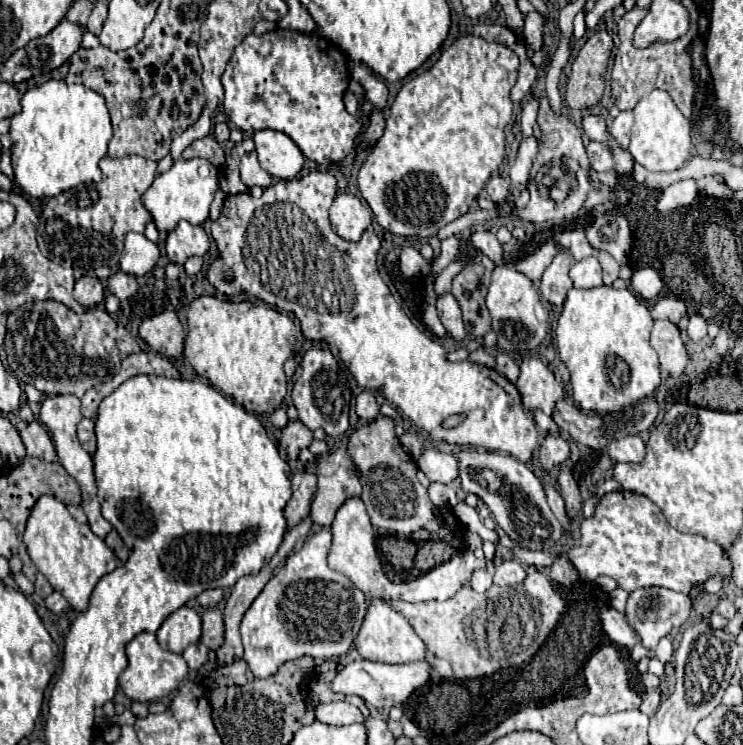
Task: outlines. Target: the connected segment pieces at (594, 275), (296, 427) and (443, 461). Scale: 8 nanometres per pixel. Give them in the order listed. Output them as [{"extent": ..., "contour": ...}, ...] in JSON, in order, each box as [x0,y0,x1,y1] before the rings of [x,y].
[{"extent":[569,257,601,289],"contour":[[[585,257],[577,261],[569,271],[573,285],[577,289],[591,289],[601,285],[601,265],[595,257]]]},{"extent":[279,419,313,461],"contour":[[[299,419],[297,421],[289,421],[281,431],[279,451],[285,455],[285,459],[295,461],[299,451],[309,447],[311,441],[313,441],[313,431],[309,427],[305,427]]]},{"extent":[417,449,459,483],"contour":[[[437,449],[423,451],[423,455],[417,459],[417,465],[427,475],[429,481],[437,481],[437,483],[451,483],[459,475],[455,457],[441,453]]]}]

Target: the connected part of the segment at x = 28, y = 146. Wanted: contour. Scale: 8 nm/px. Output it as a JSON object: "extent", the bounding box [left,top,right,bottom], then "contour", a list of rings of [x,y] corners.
{"extent":[9,79,113,197],"contour":[[[51,79],[23,95],[21,113],[11,117],[9,137],[13,141],[11,163],[15,171],[15,183],[31,197],[53,197],[77,187],[79,183],[99,183],[101,171],[97,163],[107,155],[107,143],[113,137],[113,131],[105,99],[99,93],[85,85],[69,85],[63,79]]]}

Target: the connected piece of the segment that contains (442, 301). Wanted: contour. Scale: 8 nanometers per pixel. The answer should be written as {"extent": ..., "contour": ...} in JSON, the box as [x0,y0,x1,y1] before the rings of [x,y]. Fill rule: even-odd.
{"extent":[437,293,465,341],"contour":[[[445,293],[445,295],[437,297],[437,311],[439,311],[441,323],[445,325],[447,333],[453,339],[461,341],[465,337],[463,317],[461,317],[461,311],[459,311],[459,303],[455,303],[455,297],[451,293]]]}

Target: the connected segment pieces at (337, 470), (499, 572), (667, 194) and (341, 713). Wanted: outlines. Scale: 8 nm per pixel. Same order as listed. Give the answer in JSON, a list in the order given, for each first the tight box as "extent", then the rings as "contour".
[{"extent":[311,449,361,529],"contour":[[[337,449],[327,457],[317,459],[319,491],[311,505],[311,519],[329,529],[335,511],[353,495],[361,495],[357,469],[347,449]]]},{"extent":[493,561,525,587],"contour":[[[503,561],[495,567],[493,583],[501,587],[517,587],[525,579],[525,569],[517,561]]]},{"extent":[657,179,697,213],"contour":[[[693,179],[677,181],[661,193],[661,199],[657,201],[657,211],[659,213],[673,213],[675,209],[679,209],[683,205],[693,205],[695,199],[697,199],[695,181]]]},{"extent":[315,701,365,725],"contour":[[[347,701],[319,703],[315,707],[315,717],[317,717],[317,721],[327,723],[327,725],[351,725],[351,723],[363,723],[365,721],[359,707],[355,707]]]}]

